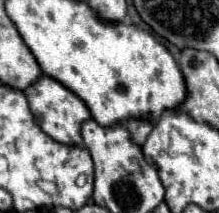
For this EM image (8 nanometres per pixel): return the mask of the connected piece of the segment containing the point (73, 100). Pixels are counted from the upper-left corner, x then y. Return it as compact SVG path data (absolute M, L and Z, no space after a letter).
M42 75L28 89L24 89L24 95L28 99L28 105L30 105L30 111L32 111L34 119L36 119L36 123L40 125L40 129L46 135L50 135L54 141L66 143L66 145L76 145L76 143L82 141L80 125L90 117L90 111L84 105L84 101L80 97L76 97L70 89L66 89L56 79L48 77L48 75Z

